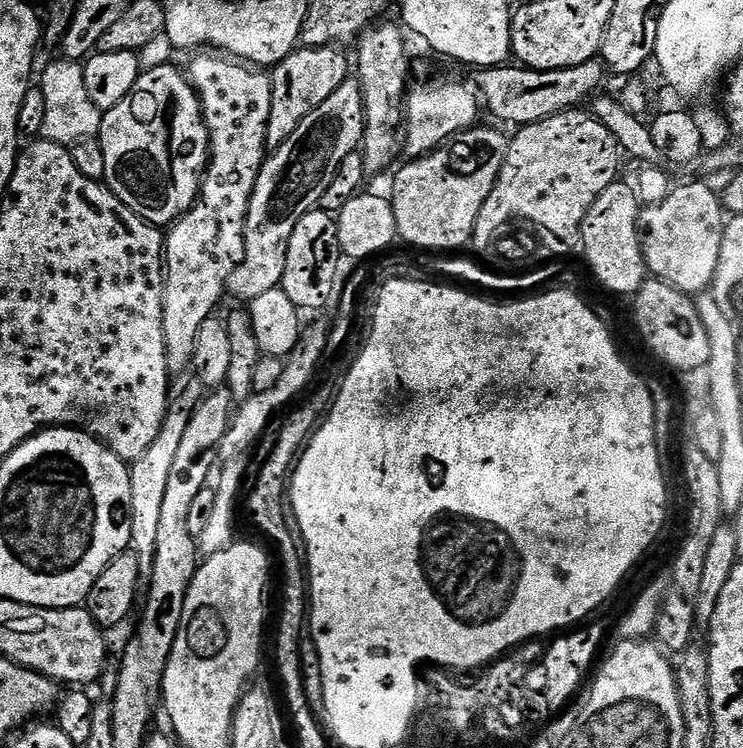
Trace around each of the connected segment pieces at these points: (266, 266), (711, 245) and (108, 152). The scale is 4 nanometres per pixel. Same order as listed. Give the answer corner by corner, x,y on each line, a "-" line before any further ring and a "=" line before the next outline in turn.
349,78
342,82
342,86
338,86
338,90
334,90
334,94
330,94
330,98
326,98
326,102
322,102
322,106
310,110
310,114
302,118
298,130
294,130
294,134
290,134
290,138
286,138
286,142
282,142
282,146
275,148
265,159
248,203
248,217
244,227
244,260
228,279
229,297
251,302
258,298
258,294
266,294
266,290
281,287
290,234
294,234
294,226
302,222
304,215
319,205
322,194
329,188
330,182
334,182
334,174
338,174
338,166
346,154
357,151
363,145
364,121
364,90
360,87
359,79
=
684,184
681,188
673,187
669,191
668,197
657,204
647,205
641,211
638,218
638,234
640,235
640,249
644,255
644,263
648,265
648,271
657,280
667,280
668,283
673,284
679,292
687,292
689,294
699,294
711,285
714,278
714,270
718,266
718,254
722,250
722,234
724,233
724,225
726,223
726,209
722,203
721,197
708,184
=
169,62
141,71
134,90
118,106
103,113
98,137
106,162
104,180
108,189
134,214
138,214
148,224
171,226
185,216
200,195
200,181
208,166
210,145
208,127
204,121
204,111
200,98
192,89
192,82
183,71

